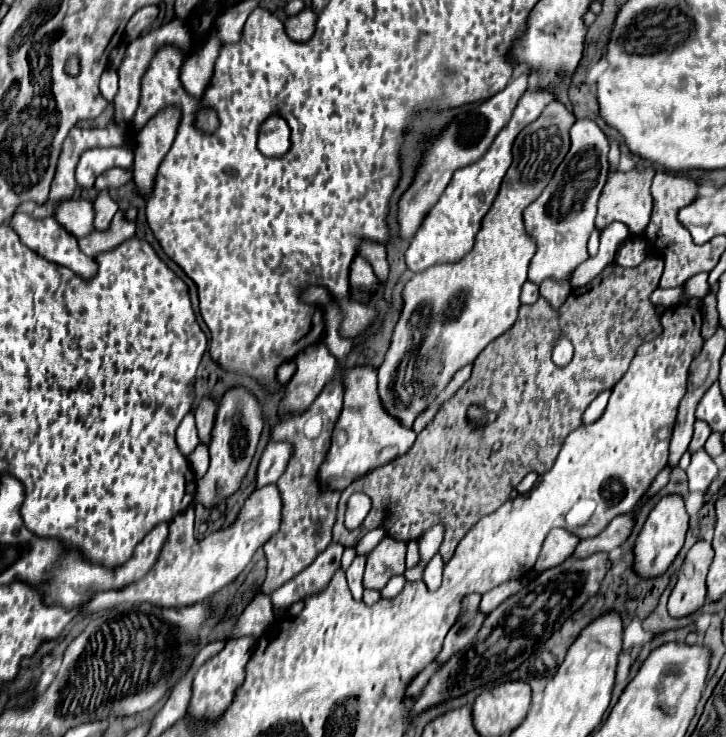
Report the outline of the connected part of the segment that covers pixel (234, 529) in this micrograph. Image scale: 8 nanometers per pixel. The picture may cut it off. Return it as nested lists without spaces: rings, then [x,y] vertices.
[[[269,484],[263,488],[257,488],[241,508],[237,520],[221,528],[201,540],[197,540],[194,534],[195,509],[190,505],[180,513],[171,524],[171,534],[167,544],[161,550],[161,556],[153,570],[141,578],[139,582],[127,586],[123,590],[123,602],[131,594],[131,602],[151,602],[155,606],[163,608],[181,608],[191,606],[197,602],[203,602],[223,586],[227,586],[231,580],[237,578],[237,574],[249,564],[255,550],[263,546],[273,534],[281,528],[281,492],[277,490],[277,484]]]

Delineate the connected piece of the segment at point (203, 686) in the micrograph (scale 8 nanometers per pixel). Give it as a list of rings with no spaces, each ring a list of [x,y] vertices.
[[[243,636],[237,640],[229,640],[219,654],[209,658],[197,670],[195,680],[193,680],[193,698],[191,698],[191,704],[187,710],[191,716],[195,716],[197,720],[215,720],[227,710],[227,706],[233,700],[235,688],[243,682],[243,670],[253,652],[255,640],[257,640],[257,636]]]

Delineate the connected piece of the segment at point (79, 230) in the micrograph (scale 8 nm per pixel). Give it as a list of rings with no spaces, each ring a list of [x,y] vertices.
[[[79,200],[63,202],[57,208],[55,216],[71,234],[79,238],[91,234],[91,202],[79,202]]]

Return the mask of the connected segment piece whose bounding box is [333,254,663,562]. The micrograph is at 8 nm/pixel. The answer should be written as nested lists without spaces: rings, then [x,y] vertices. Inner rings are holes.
[[[651,254],[643,264],[635,268],[609,264],[593,282],[583,288],[571,290],[567,302],[559,310],[553,310],[545,302],[545,298],[539,298],[533,306],[519,306],[515,326],[511,326],[505,334],[501,334],[501,338],[495,338],[489,346],[485,346],[481,358],[477,358],[477,362],[473,364],[471,378],[457,390],[457,394],[449,402],[443,404],[435,420],[417,436],[415,446],[405,456],[399,456],[397,460],[369,472],[341,492],[339,512],[333,526],[333,542],[341,546],[355,546],[367,530],[377,528],[383,522],[383,510],[389,506],[391,518],[383,524],[391,538],[409,542],[419,538],[431,526],[443,524],[445,540],[439,554],[445,562],[449,562],[467,530],[479,518],[497,510],[505,500],[509,500],[513,488],[525,478],[527,472],[535,470],[537,474],[543,474],[553,466],[565,438],[583,424],[583,412],[587,410],[587,406],[597,398],[599,392],[609,390],[617,384],[617,378],[625,374],[641,342],[653,340],[657,338],[657,334],[661,334],[655,306],[649,300],[649,294],[659,284],[661,272],[663,258],[659,254]],[[561,336],[567,336],[575,346],[573,360],[563,368],[559,368],[551,360],[553,346]],[[471,404],[483,404],[487,410],[497,412],[497,422],[485,422],[481,430],[477,430],[475,424],[467,420],[467,408]],[[353,492],[365,492],[367,496],[371,496],[373,506],[359,528],[347,530],[343,520],[347,500]]]

